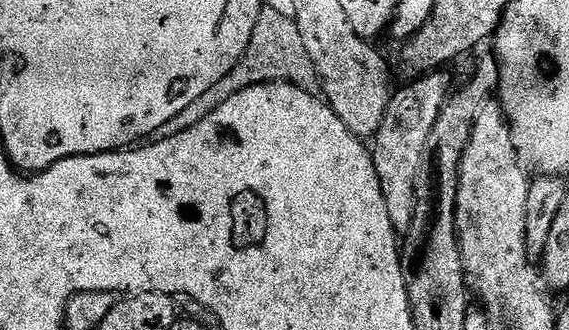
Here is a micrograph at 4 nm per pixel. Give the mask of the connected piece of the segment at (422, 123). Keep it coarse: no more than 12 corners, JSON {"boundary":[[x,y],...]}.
{"boundary":[[434,71],[390,96],[373,166],[398,233],[415,211],[415,176],[448,101]]}

